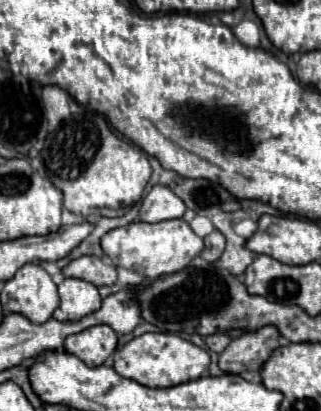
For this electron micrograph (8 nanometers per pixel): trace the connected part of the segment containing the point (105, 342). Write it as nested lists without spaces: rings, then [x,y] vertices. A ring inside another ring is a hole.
[[[105,324],[91,326],[89,330],[73,334],[65,340],[65,350],[83,360],[87,366],[101,366],[115,348],[117,334]]]

